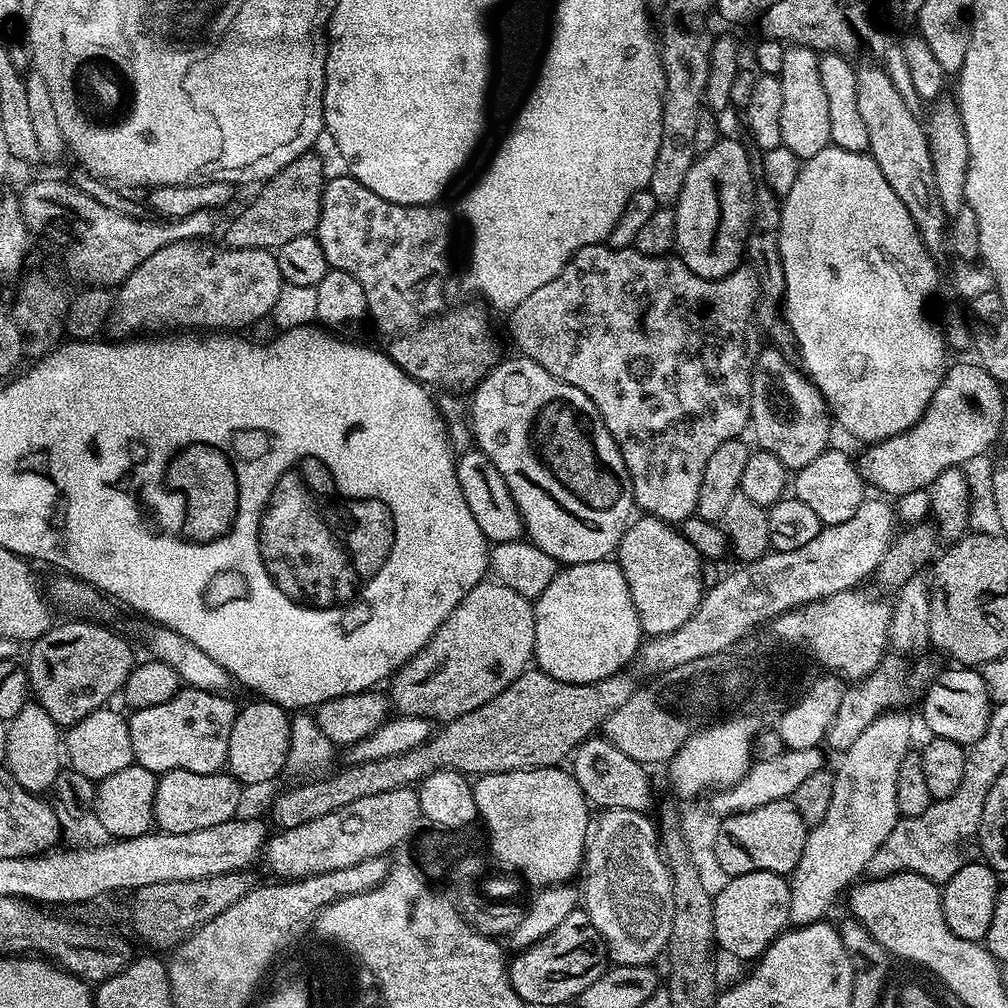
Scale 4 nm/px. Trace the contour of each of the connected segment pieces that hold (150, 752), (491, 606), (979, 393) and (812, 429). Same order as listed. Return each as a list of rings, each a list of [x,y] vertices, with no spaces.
[[[184,686],[177,696],[170,698],[170,702],[162,702],[162,706],[135,709],[132,716],[127,717],[135,763],[157,774],[170,770],[190,770],[198,774],[221,771],[228,762],[230,726],[234,726],[238,711],[237,705],[232,705],[228,699],[224,694]]]
[[[499,582],[488,583],[476,584],[474,590],[470,590],[464,601],[448,615],[429,644],[391,677],[390,704],[399,715],[417,716],[429,722],[456,720],[462,714],[470,714],[470,710],[478,710],[478,706],[502,694],[510,682],[529,671],[536,655],[536,609],[533,601],[510,590],[510,586]]]
[[[979,362],[972,364],[956,364],[944,373],[944,381],[938,386],[934,398],[928,404],[928,409],[920,420],[898,436],[891,436],[889,440],[872,442],[867,445],[868,453],[862,460],[862,472],[867,483],[881,488],[883,495],[908,496],[919,488],[927,489],[938,476],[951,468],[964,466],[967,460],[980,456],[1000,436],[1000,427],[1004,424],[1004,392],[1001,381],[995,380]]]
[[[773,346],[761,347],[760,357],[756,360],[756,370],[752,380],[752,418],[751,431],[756,431],[760,439],[759,447],[763,451],[774,454],[778,462],[785,464],[789,470],[799,470],[810,466],[822,453],[829,451],[828,439],[832,436],[833,421],[830,419],[824,395],[817,390],[816,385],[808,379],[807,375],[792,360]]]

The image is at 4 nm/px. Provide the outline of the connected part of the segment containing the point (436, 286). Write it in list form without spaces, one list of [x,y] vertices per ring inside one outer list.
[[[345,174],[345,176],[336,176],[327,181],[324,185],[324,198],[322,200],[322,210],[320,211],[320,221],[318,222],[318,226],[316,227],[316,231],[314,235],[320,240],[320,245],[322,246],[322,250],[326,254],[326,258],[328,259],[328,267],[329,268],[337,268],[338,270],[346,270],[350,274],[354,274],[354,278],[358,278],[358,282],[362,282],[362,290],[366,290],[366,302],[368,303],[368,316],[370,320],[373,320],[376,323],[376,328],[380,331],[380,336],[384,339],[383,347],[386,349],[388,356],[394,363],[397,364],[398,367],[401,368],[406,374],[410,374],[414,377],[415,380],[419,380],[423,382],[425,385],[433,386],[432,384],[445,384],[445,389],[448,390],[456,390],[452,388],[468,388],[467,390],[475,389],[476,385],[481,384],[482,381],[486,378],[486,374],[491,372],[493,368],[496,367],[498,361],[501,359],[502,353],[500,353],[500,348],[496,345],[496,340],[492,337],[492,324],[488,321],[489,313],[485,311],[483,307],[480,308],[448,308],[444,312],[444,283],[448,280],[448,263],[452,260],[452,216],[447,212],[446,209],[440,208],[441,206],[429,206],[426,204],[395,204],[394,202],[390,202],[386,198],[382,198],[378,194],[374,194],[374,190],[370,190],[365,186],[363,182],[357,180],[355,176],[351,174]]]

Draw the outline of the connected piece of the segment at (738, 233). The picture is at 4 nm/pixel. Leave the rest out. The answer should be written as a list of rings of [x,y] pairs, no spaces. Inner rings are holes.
[[[721,138],[716,141],[714,146],[710,146],[710,150],[699,153],[696,159],[692,161],[690,166],[690,174],[686,174],[686,182],[682,182],[682,194],[678,197],[674,205],[676,214],[676,247],[675,251],[678,253],[679,259],[683,260],[684,264],[694,274],[698,274],[703,280],[721,280],[724,276],[734,271],[734,269],[741,267],[742,261],[746,256],[746,249],[748,246],[748,232],[752,228],[752,212],[756,209],[756,190],[758,187],[758,180],[752,177],[752,160],[748,157],[748,152],[736,140],[727,140]]]

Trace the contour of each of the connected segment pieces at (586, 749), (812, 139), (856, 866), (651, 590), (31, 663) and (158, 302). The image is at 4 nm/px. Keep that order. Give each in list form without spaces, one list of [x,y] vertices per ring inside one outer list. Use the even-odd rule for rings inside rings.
[[[589,738],[576,749],[570,760],[570,771],[578,786],[584,791],[589,805],[597,809],[625,808],[635,812],[647,813],[652,804],[652,784],[648,781],[645,765],[626,758],[606,738]]]
[[[807,46],[785,47],[779,77],[782,82],[782,145],[789,148],[795,156],[799,156],[801,161],[806,161],[832,144],[830,138],[830,106],[826,103],[826,89],[822,84],[820,56]]]
[[[889,710],[870,722],[858,742],[843,753],[841,760],[844,761],[834,768],[834,799],[830,801],[830,811],[816,828],[809,831],[802,858],[798,858],[798,866],[790,874],[789,925],[821,923],[827,917],[824,915],[831,910],[832,903],[840,895],[841,899],[865,875],[870,858],[874,858],[878,846],[882,846],[890,830],[894,830],[898,819],[898,766],[902,766],[902,758],[906,758],[913,747],[912,724],[902,713],[900,710]]]
[[[647,514],[639,518],[633,519],[624,529],[618,563],[628,583],[641,629],[649,637],[669,636],[690,622],[706,595],[704,572],[700,569],[702,557],[667,520]]]
[[[72,618],[69,624],[57,623],[49,628],[46,634],[31,641],[29,648],[32,649],[28,652],[28,660],[26,659],[28,686],[35,703],[43,706],[46,714],[50,714],[50,718],[54,718],[54,722],[61,726],[77,724],[91,712],[105,707],[109,703],[108,699],[123,689],[134,667],[132,648],[118,633],[111,632],[100,624],[87,624],[84,620],[87,619]]]
[[[203,239],[201,240],[179,240],[178,242],[174,242],[170,246],[162,246],[162,250],[156,251],[154,254],[150,254],[150,258],[146,258],[146,262],[142,262],[142,266],[138,266],[125,280],[121,280],[118,287],[114,292],[114,299],[112,302],[112,313],[110,314],[110,318],[108,319],[108,326],[106,329],[107,335],[112,335],[109,337],[112,338],[132,338],[137,334],[160,334],[163,328],[180,328],[176,330],[244,330],[244,327],[247,324],[256,324],[260,319],[271,317],[272,307],[278,302],[278,294],[282,290],[282,286],[286,283],[284,275],[280,273],[280,267],[278,266],[278,262],[276,261],[275,255],[269,249],[266,248],[229,248],[227,246],[219,246],[220,248],[215,248],[214,245],[208,244],[212,242],[205,242]]]

